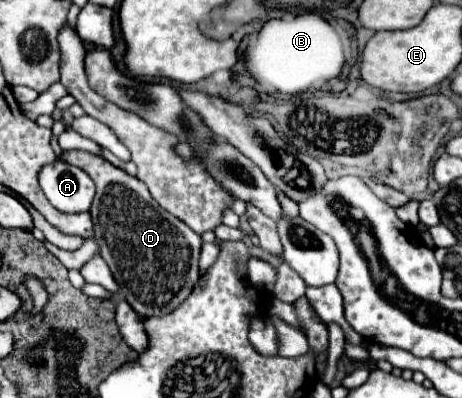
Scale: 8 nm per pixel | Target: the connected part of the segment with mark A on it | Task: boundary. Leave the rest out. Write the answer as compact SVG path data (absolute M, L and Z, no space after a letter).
M60 156L54 162L42 166L38 182L48 202L60 212L86 212L94 198L92 178L78 166L66 164Z

